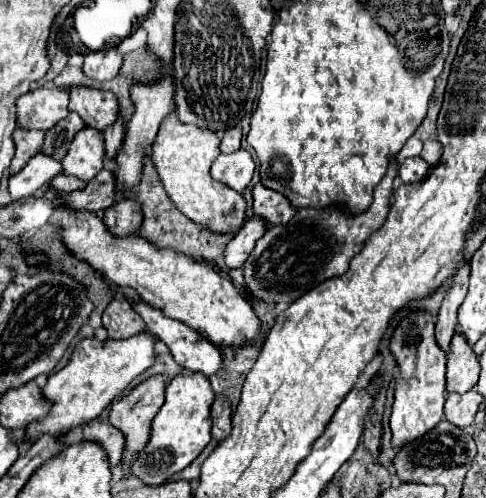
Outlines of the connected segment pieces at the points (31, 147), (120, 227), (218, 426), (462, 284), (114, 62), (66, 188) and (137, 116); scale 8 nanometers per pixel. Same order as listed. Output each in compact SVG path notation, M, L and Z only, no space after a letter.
M14 130L12 140L16 144L16 152L10 164L10 174L16 174L28 160L30 156L36 154L36 150L42 146L44 132L30 132L30 130Z
M124 198L124 200L116 202L114 206L106 208L102 220L108 226L110 234L114 234L114 236L136 234L136 230L140 228L140 222L142 222L140 202Z
M216 396L216 400L212 402L212 438L216 438L218 442L224 440L232 430L230 416L230 402L224 396Z
M462 262L460 270L456 270L456 274L452 276L450 288L442 300L442 306L438 312L438 324L436 324L436 340L442 350L450 348L450 340L454 336L454 328L458 322L456 318L458 308L462 306L466 298L466 290L468 290L468 274L470 274L468 262Z
M106 46L98 52L88 52L82 68L88 78L106 82L116 78L120 66L122 66L122 56L118 54L118 50L114 46Z
M58 174L58 176L50 182L50 186L52 186L52 188L56 188L56 190L60 190L60 192L70 194L70 192L76 192L76 190L84 190L86 182L82 182L80 178L74 178L74 176Z
M166 76L162 82L156 82L156 84L144 84L144 86L132 86L130 90L132 94L132 102L134 102L134 116L128 124L128 134L124 138L124 144L116 156L116 162L118 162L118 170L114 172L116 174L116 180L122 184L122 186L134 186L140 182L140 172L142 172L142 156L148 148L148 144L154 142L156 134L158 134L158 128L160 128L160 122L164 120L164 116L168 116L170 112L174 112L174 86L172 86L172 80Z

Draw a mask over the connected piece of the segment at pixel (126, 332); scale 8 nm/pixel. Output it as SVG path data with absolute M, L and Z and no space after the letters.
M112 300L102 314L102 322L108 330L108 338L112 340L124 340L146 330L144 320L132 310L126 300Z

